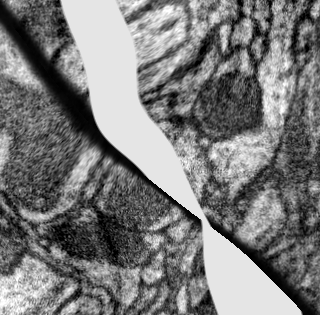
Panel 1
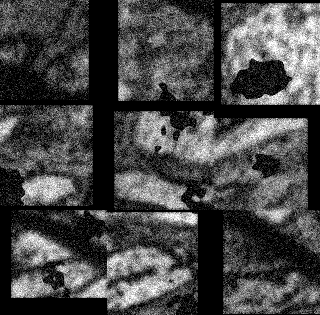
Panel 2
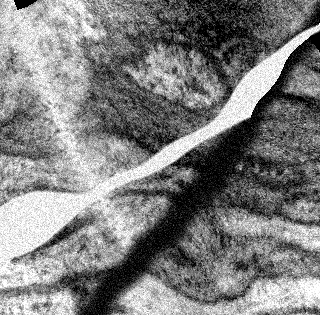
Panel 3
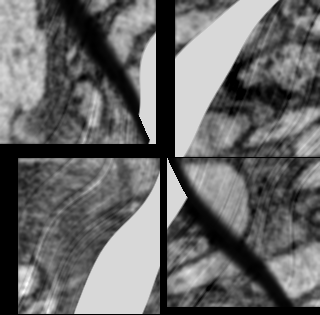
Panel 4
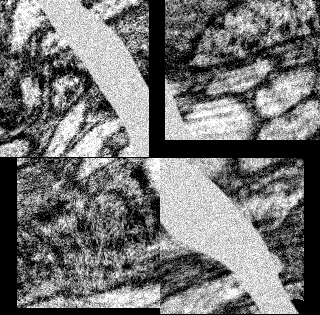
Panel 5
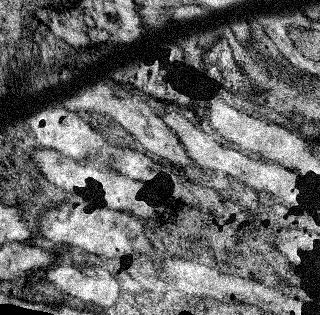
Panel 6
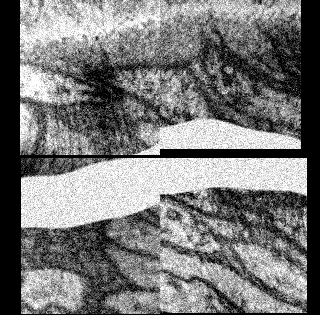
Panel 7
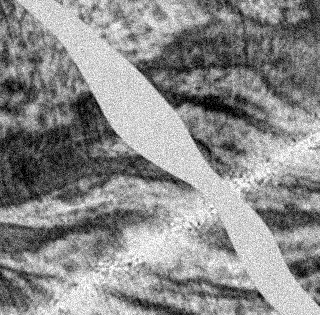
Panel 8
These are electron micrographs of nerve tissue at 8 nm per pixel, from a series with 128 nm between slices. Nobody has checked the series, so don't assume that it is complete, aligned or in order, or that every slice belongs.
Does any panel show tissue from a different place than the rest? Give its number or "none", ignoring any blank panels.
1

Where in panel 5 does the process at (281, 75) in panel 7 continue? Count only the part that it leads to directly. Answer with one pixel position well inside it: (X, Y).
(117, 2)

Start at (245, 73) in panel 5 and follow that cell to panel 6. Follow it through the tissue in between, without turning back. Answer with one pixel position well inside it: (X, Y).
(146, 127)

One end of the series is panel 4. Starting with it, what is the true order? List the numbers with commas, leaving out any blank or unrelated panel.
4, 5, 6, 7, 2, 3, 8

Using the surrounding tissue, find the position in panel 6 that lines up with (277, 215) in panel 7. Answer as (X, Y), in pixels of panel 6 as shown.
(305, 137)

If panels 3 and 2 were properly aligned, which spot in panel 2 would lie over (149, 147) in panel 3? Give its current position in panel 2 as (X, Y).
(24, 52)

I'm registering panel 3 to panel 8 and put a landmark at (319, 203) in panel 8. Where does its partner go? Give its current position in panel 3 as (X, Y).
(269, 251)

